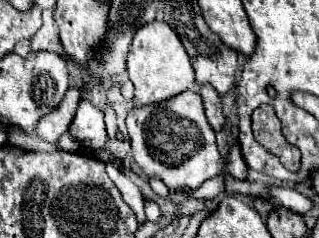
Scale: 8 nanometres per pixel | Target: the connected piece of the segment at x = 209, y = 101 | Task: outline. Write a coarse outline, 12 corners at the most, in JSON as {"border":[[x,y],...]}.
{"border":[[200,85],[208,123],[222,129],[224,115],[220,95],[212,85]]}

